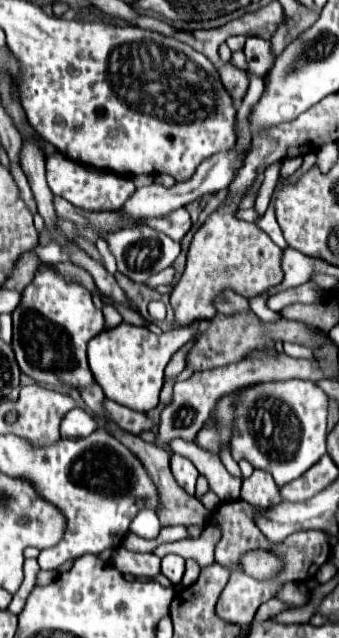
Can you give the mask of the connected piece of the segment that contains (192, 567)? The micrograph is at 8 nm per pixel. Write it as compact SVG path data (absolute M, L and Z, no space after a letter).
M186 561L186 573L184 573L184 577L182 577L182 585L184 585L184 587L192 585L192 583L198 579L198 575L200 575L198 563L196 563L196 561Z

